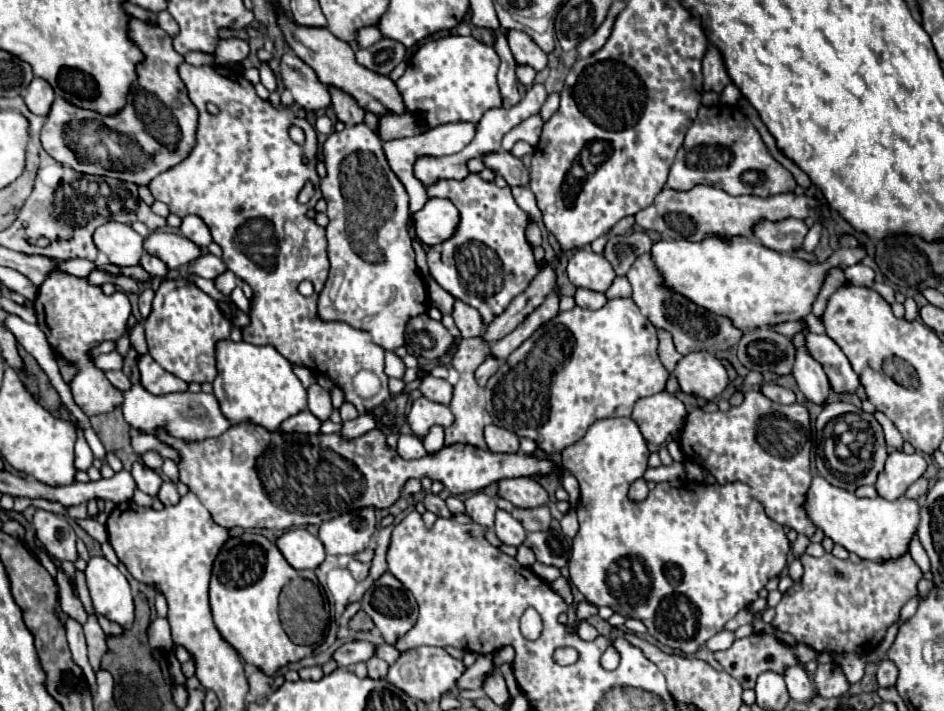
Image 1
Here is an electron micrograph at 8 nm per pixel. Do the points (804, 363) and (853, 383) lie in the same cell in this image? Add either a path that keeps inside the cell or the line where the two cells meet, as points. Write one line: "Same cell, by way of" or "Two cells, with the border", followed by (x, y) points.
Two cells, with the border (810, 332), (806, 338), (806, 346), (809, 348), (811, 355), (823, 366), (832, 390)

